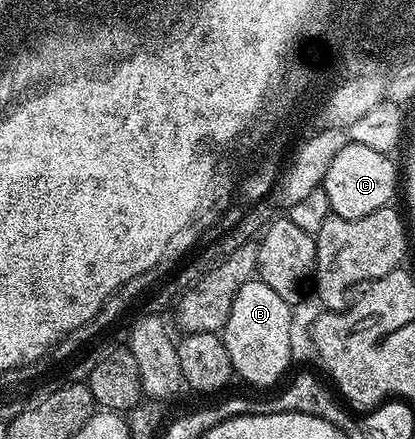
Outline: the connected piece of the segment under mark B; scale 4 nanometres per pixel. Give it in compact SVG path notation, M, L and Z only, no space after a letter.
M260 280L245 282L240 289L234 293L232 300L232 312L228 312L226 326L220 332L224 345L228 348L228 356L234 365L234 373L240 379L251 382L254 386L270 386L282 378L282 373L292 365L291 341L292 331L290 328L291 303L285 302L268 284Z

